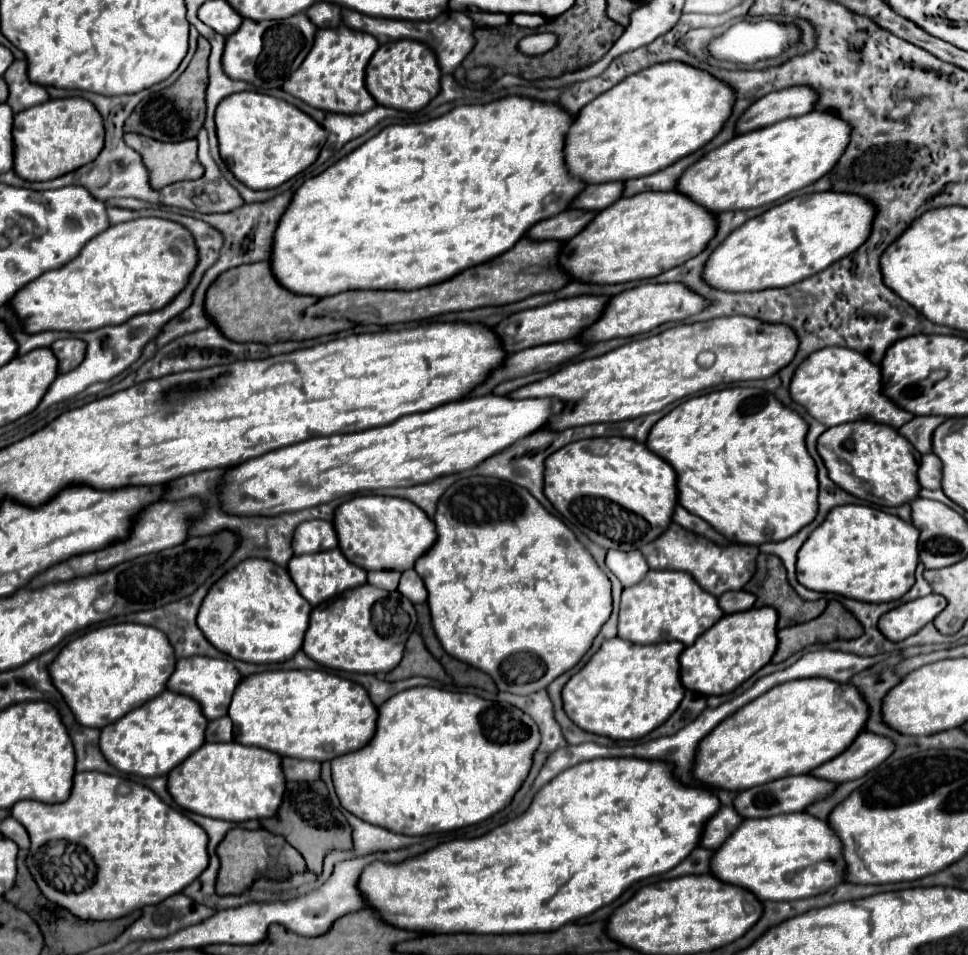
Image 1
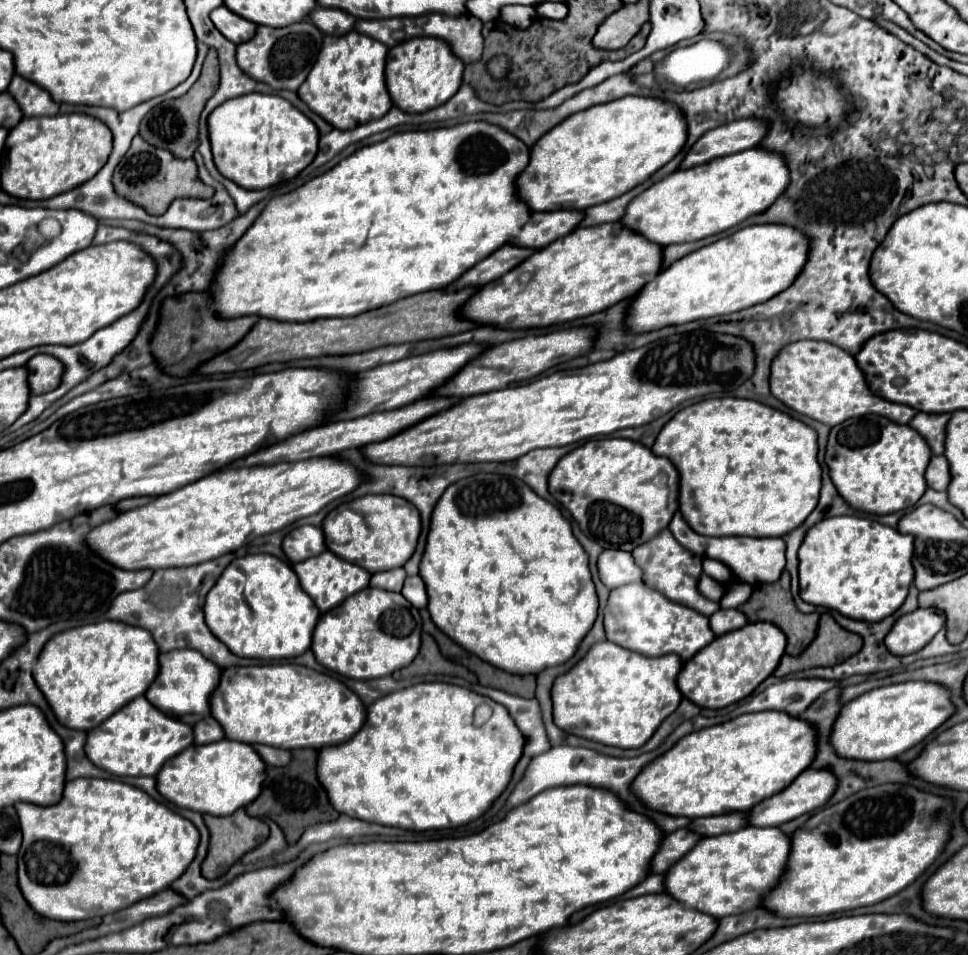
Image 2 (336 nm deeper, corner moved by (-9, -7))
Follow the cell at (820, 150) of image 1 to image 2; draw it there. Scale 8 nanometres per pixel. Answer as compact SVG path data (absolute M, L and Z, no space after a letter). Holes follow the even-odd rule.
M763 147L745 149L691 169L669 173L643 191L643 195L635 197L621 221L625 227L633 227L637 233L663 247L671 243L699 241L735 227L751 215L763 213L775 199L779 199L779 195L783 195L783 191L787 191L789 181L787 159L781 153Z

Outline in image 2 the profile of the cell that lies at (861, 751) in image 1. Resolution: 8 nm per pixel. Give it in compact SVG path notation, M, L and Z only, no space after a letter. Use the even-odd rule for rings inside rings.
M807 769L789 787L785 787L783 793L773 795L771 799L765 799L763 803L755 805L751 809L751 825L755 825L755 827L771 827L771 825L775 827L777 825L779 827L781 823L801 817L803 813L811 813L811 811L823 807L833 797L833 793L837 791L837 785L839 785L839 779L831 771Z

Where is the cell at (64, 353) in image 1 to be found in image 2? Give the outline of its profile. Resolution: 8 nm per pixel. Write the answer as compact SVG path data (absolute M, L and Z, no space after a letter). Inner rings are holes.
M35 355L27 363L29 369L29 387L33 395L43 395L59 387L61 377L65 373L63 363L53 355Z

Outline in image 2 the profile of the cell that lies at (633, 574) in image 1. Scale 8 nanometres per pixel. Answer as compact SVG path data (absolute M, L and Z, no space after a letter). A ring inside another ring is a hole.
M605 549L599 555L599 577L605 587L615 589L627 583L637 583L643 577L641 567L635 563L633 555L619 549Z

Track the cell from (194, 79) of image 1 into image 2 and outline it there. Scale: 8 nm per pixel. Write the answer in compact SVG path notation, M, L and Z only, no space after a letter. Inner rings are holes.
M209 49L207 59L203 63L201 77L195 81L195 85L183 97L179 97L179 99L167 99L167 101L159 103L157 107L153 107L145 115L145 119L141 123L139 135L147 143L151 143L153 147L171 151L179 159L193 157L195 149L199 147L199 115L201 115L205 103L209 101L209 97L217 91L217 87L219 87L219 59L217 59L217 51Z

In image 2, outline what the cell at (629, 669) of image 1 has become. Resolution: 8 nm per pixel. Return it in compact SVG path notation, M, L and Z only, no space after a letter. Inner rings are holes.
M611 641L597 643L569 673L555 679L555 687L551 689L555 723L559 723L559 727L563 727L563 731L567 733L593 739L597 743L605 743L621 749L641 747L655 733L661 721L667 719L679 707L683 699L683 695L675 685L679 671L681 671L681 659L677 655L643 657Z

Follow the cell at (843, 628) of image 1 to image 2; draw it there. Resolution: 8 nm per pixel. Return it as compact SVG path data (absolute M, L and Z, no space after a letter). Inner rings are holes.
M823 613L819 621L817 637L801 655L797 657L783 655L779 667L775 669L775 677L785 677L789 673L803 671L809 667L841 663L843 659L849 659L851 655L859 653L861 647L863 647L863 639L859 635L845 631L829 613Z

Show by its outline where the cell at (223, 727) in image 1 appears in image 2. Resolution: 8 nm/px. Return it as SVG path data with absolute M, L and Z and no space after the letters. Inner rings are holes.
M211 717L201 719L201 723L195 723L193 725L193 735L195 735L195 745L207 745L207 743L215 743L215 741L225 739L223 729Z

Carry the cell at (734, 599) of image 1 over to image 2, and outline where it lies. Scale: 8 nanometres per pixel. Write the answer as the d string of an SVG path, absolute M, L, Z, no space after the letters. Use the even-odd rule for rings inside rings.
M719 609L715 611L715 615L709 617L709 623L715 635L723 635L735 631L737 627L743 627L747 623L747 617L739 609Z

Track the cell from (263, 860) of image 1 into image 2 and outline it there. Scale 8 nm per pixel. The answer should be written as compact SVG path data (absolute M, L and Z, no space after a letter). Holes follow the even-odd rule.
M239 809L239 811L235 811L235 815L229 815L229 817L205 815L205 825L209 827L209 833L211 833L209 853L207 853L207 859L203 861L203 867L201 867L203 875L207 879L217 879L217 877L225 875L233 863L237 863L245 853L253 851L269 837L269 827L261 819L249 817L245 813L245 809Z

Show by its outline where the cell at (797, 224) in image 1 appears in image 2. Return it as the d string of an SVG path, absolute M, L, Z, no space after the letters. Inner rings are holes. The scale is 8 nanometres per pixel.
M767 223L743 227L663 269L631 303L627 327L635 333L645 333L759 305L795 281L795 275L805 269L809 251L811 239L791 225Z

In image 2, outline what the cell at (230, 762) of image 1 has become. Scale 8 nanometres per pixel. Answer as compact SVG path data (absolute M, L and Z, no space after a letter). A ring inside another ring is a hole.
M223 739L209 745L191 745L187 751L183 751L183 755L171 759L171 763L167 763L167 767L163 767L155 779L157 791L177 807L203 815L231 815L261 795L265 777L267 765L251 745Z

